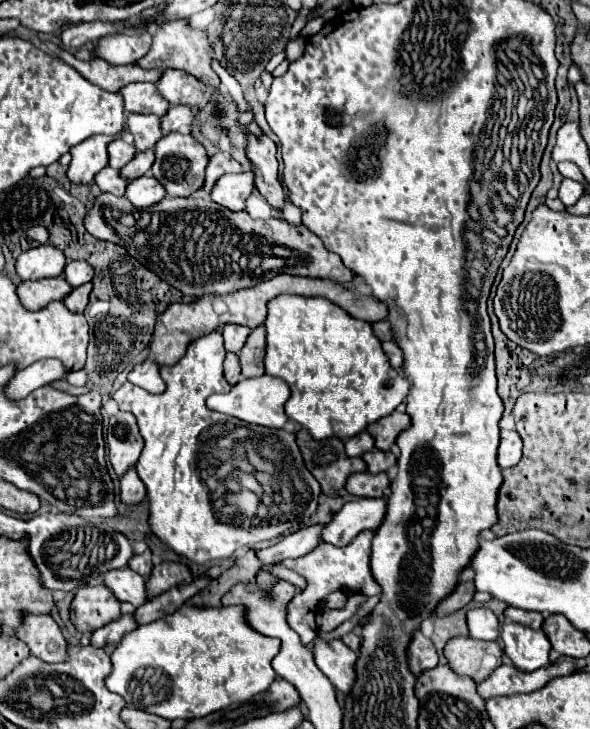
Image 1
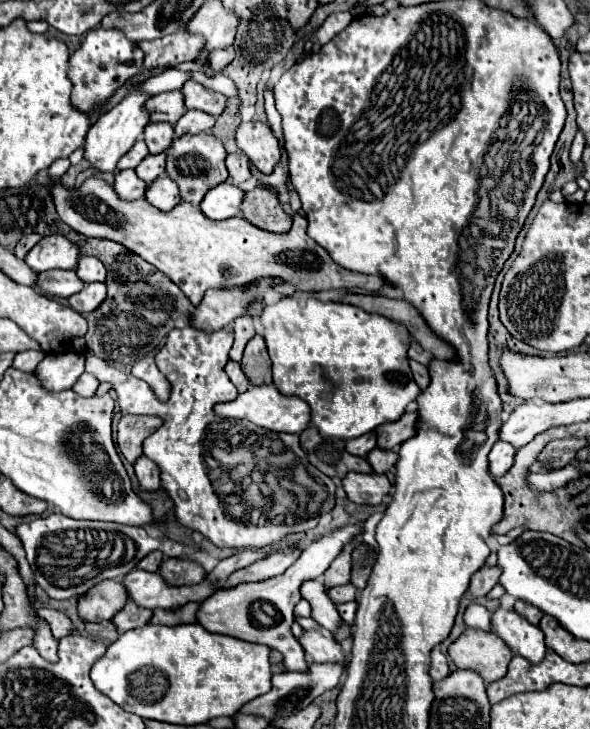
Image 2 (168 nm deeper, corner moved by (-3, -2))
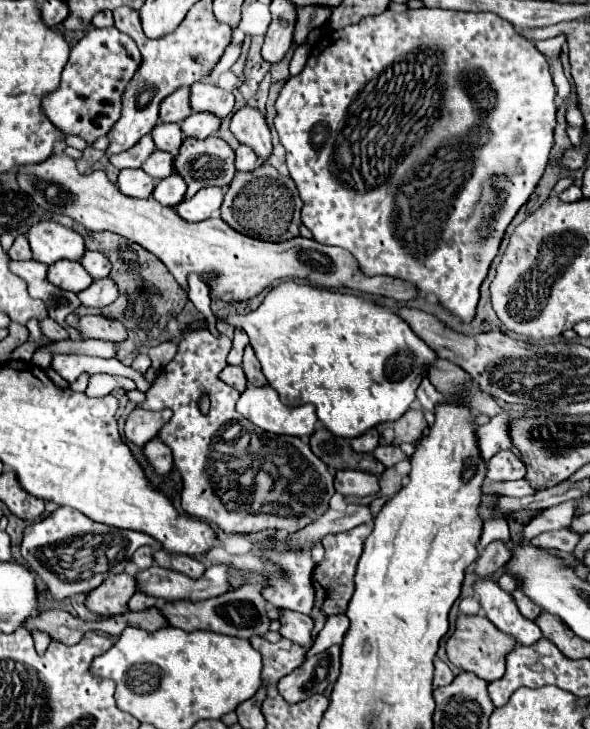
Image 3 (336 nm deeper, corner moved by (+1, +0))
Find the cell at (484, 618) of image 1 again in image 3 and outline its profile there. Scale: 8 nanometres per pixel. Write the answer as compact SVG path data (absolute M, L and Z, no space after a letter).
M467 597L467 599L463 599L463 601L459 603L459 607L461 607L461 613L465 613L465 615L477 615L477 613L481 613L481 605L479 605L477 597Z

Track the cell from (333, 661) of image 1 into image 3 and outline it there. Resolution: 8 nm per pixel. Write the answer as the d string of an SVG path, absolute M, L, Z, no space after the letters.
M283 609L281 615L279 615L279 621L281 621L281 627L279 627L281 637L291 639L291 641L295 641L299 645L309 645L311 643L313 621L311 621L309 615Z

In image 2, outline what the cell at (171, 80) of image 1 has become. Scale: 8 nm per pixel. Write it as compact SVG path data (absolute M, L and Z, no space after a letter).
M191 79L185 81L181 93L185 97L187 109L199 109L199 111L205 111L213 117L217 117L225 109L225 103L227 103L227 97L223 97L221 93L215 93L213 89L207 89Z

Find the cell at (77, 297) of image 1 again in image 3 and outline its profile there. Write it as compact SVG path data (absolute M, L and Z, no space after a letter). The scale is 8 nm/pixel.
M105 277L105 279L93 281L93 285L83 289L77 297L87 307L103 309L103 307L111 305L119 297L119 289L117 289L117 285L115 285L115 281L111 277Z

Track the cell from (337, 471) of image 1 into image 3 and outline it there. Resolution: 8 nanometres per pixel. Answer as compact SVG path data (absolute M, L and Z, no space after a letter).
M327 429L315 431L311 435L309 445L311 451L331 469L331 473L339 469L359 469L379 477L385 471L385 467L379 461L375 461L371 453L355 453L349 445L349 439L337 437Z

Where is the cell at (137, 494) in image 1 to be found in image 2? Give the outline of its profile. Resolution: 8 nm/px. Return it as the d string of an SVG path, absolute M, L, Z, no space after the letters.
M141 455L133 467L135 467L135 475L137 475L141 489L145 489L145 491L159 489L159 469L151 459Z

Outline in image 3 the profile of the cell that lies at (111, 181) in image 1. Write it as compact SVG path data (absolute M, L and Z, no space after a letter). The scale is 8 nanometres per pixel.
M123 169L119 173L117 187L123 195L127 197L137 197L137 199L147 199L151 197L157 181L151 179L143 169Z

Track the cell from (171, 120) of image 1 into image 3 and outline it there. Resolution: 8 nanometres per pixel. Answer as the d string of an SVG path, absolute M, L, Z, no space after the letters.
M191 113L183 123L181 131L185 137L195 137L195 139L205 139L217 133L221 127L221 119L211 115L211 113Z

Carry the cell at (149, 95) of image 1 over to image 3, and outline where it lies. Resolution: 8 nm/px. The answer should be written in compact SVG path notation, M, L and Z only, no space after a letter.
M181 87L181 89L177 89L177 93L169 95L161 103L159 121L163 121L163 123L179 123L185 117L189 117L191 111L193 109L189 105L189 87Z

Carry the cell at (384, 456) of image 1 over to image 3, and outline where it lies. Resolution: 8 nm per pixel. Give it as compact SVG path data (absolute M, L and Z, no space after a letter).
M379 445L379 447L373 451L373 455L375 455L375 459L379 459L385 467L393 467L395 463L399 463L399 461L405 459L405 453L403 453L399 447L395 447L395 445Z

